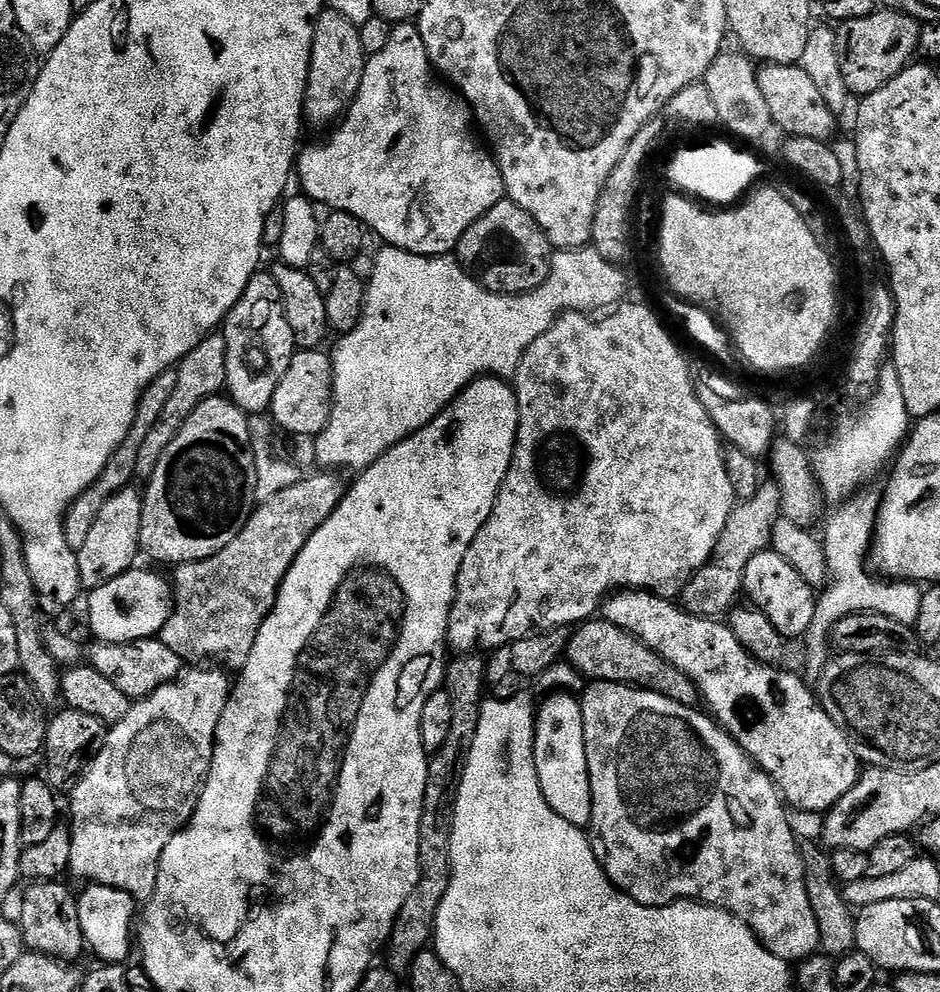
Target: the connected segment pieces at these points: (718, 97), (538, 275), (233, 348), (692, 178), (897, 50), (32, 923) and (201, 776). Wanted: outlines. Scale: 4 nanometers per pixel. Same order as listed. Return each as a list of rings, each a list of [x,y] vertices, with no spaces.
[[[735,51],[721,52],[702,82],[714,97],[718,118],[723,127],[728,127],[734,135],[741,136],[744,140],[764,140],[774,128],[770,102],[766,102],[766,94],[762,94],[757,65],[743,51]]]
[[[507,198],[499,200],[489,212],[478,218],[478,222],[474,222],[474,226],[470,226],[470,230],[466,230],[466,234],[462,234],[455,255],[483,288],[509,296],[519,296],[542,286],[554,263],[552,243],[538,222],[534,222],[522,206]]]
[[[260,270],[246,286],[242,298],[224,319],[222,335],[226,342],[227,395],[244,412],[264,414],[271,409],[274,390],[282,382],[298,347],[287,321],[282,290],[271,271]]]
[[[724,140],[704,144],[701,148],[684,148],[673,158],[672,165],[668,168],[669,178],[681,188],[677,188],[681,193],[700,202],[709,200],[712,203],[709,205],[712,206],[735,205],[753,187],[751,184],[763,172],[764,168],[760,165],[758,157],[751,156],[750,153],[743,152],[742,149],[735,148]]]
[[[878,10],[874,14],[870,14],[870,18],[856,18],[839,25],[835,29],[836,41],[838,42],[838,54],[842,66],[842,78],[846,78],[849,93],[856,98],[874,94],[874,90],[882,90],[882,86],[886,86],[886,82],[890,82],[901,70],[913,63],[920,46],[921,27],[917,20],[906,14],[887,10]]]
[[[42,880],[32,882],[23,889],[24,903],[22,918],[19,922],[20,933],[24,935],[24,947],[27,951],[37,952],[43,956],[52,956],[56,960],[65,962],[79,961],[79,956],[86,952],[84,935],[82,934],[82,922],[78,922],[78,896],[74,891],[64,885],[60,880]]]
[[[196,666],[191,670],[185,671],[176,677],[171,684],[162,686],[158,690],[154,690],[154,694],[150,694],[145,700],[138,700],[133,703],[132,708],[126,714],[126,718],[122,718],[117,724],[108,728],[108,737],[104,739],[104,745],[100,747],[100,752],[88,764],[88,768],[84,771],[80,781],[76,783],[76,787],[70,793],[72,799],[72,821],[70,827],[72,829],[72,841],[70,842],[70,872],[76,875],[78,879],[84,880],[88,884],[101,884],[102,886],[110,886],[122,890],[126,894],[135,896],[137,901],[147,901],[149,896],[154,894],[156,883],[158,882],[158,862],[162,858],[162,850],[166,850],[166,846],[170,842],[170,838],[176,832],[181,832],[192,821],[194,810],[200,801],[202,790],[208,781],[210,774],[210,766],[214,758],[214,750],[216,749],[216,731],[218,730],[218,722],[222,718],[222,710],[226,710],[228,698],[230,695],[230,676],[227,671],[219,672],[219,667],[212,666]]]

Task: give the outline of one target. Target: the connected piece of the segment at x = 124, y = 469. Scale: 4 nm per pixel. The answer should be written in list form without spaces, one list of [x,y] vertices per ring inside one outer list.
[[[169,370],[158,374],[158,378],[154,378],[154,382],[150,382],[150,386],[146,386],[146,390],[140,393],[140,405],[136,411],[134,426],[130,430],[130,434],[122,442],[122,446],[118,446],[118,450],[112,455],[100,477],[69,506],[64,514],[66,542],[70,542],[72,548],[81,548],[86,543],[86,537],[90,535],[90,529],[93,528],[94,522],[98,519],[98,513],[106,507],[106,502],[110,502],[110,498],[114,498],[114,494],[118,494],[133,483],[136,476],[138,450],[142,450],[142,442],[145,441],[146,434],[150,434],[150,426],[154,426],[154,422],[158,422],[158,417],[161,416],[166,402],[170,402],[176,383],[178,383],[178,374],[175,370]]]

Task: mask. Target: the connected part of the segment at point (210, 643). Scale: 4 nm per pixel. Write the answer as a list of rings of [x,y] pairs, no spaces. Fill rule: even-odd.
[[[332,470],[317,471],[317,476],[305,475],[297,484],[290,486],[286,490],[282,490],[278,494],[267,497],[252,513],[250,522],[246,522],[246,526],[242,530],[242,534],[238,534],[238,538],[234,538],[234,542],[230,542],[230,546],[226,546],[226,550],[218,550],[218,554],[214,554],[205,560],[198,562],[190,562],[189,564],[179,565],[175,569],[176,577],[171,577],[171,585],[174,589],[175,600],[172,606],[172,613],[165,626],[159,632],[158,638],[166,646],[170,646],[170,650],[174,650],[174,654],[178,654],[180,659],[185,662],[220,662],[216,660],[225,660],[229,664],[227,667],[232,670],[239,670],[244,667],[246,658],[250,658],[250,650],[254,650],[254,642],[258,638],[258,630],[262,626],[262,622],[272,612],[272,607],[276,605],[278,592],[282,586],[282,582],[286,578],[286,574],[290,570],[290,566],[294,566],[294,558],[298,558],[298,554],[302,550],[302,546],[306,546],[306,542],[310,542],[310,538],[314,534],[314,530],[318,530],[318,526],[322,526],[322,522],[326,522],[326,518],[330,518],[330,514],[334,514],[334,510],[344,500],[346,484],[339,480],[337,473]]]

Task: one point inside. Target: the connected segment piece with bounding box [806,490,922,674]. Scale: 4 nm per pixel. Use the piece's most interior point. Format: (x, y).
(851, 590)

